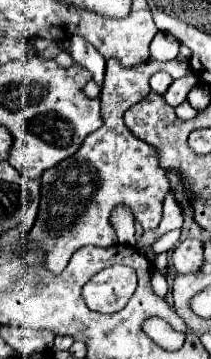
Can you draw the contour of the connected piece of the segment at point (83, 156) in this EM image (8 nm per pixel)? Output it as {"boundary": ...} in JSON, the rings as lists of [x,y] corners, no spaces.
{"boundary":[[[108,59],[100,91],[104,125],[90,133],[74,155],[42,173],[38,217],[24,241],[30,245],[28,251],[38,255],[42,253],[46,271],[60,275],[80,247],[96,245],[108,249],[116,245],[116,233],[110,217],[118,205],[128,207],[144,231],[158,227],[162,219],[162,203],[170,189],[170,171],[160,167],[158,149],[154,145],[144,143],[130,133],[122,115],[130,105],[142,101],[150,93],[148,81],[160,69],[168,71],[176,79],[188,67],[180,61],[150,61],[132,69],[124,69],[116,59]]]}

